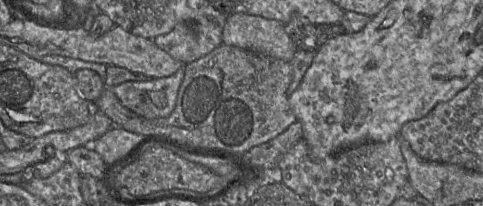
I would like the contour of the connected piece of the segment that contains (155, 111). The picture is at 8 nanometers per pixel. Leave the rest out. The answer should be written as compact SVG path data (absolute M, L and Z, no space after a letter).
M182 67L173 75L148 81L127 81L112 87L121 104L147 119L168 117L176 106L185 74Z

